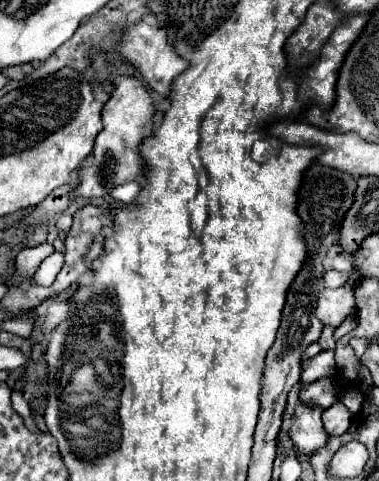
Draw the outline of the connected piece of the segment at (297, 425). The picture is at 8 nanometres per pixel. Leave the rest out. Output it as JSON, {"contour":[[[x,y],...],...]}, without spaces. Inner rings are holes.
{"contour":[[[298,402],[296,412],[292,416],[292,428],[290,438],[296,444],[296,450],[300,454],[312,454],[314,448],[322,448],[328,440],[328,434],[322,426],[322,408],[320,406],[308,406],[304,402]]]}

